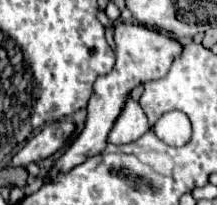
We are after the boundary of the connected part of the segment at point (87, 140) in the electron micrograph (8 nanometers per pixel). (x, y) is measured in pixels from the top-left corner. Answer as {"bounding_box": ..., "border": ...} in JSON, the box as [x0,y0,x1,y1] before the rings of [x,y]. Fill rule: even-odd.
{"bounding_box":[53,23,183,171],"border":[[[117,23],[115,25],[115,45],[117,45],[117,49],[115,49],[117,63],[109,73],[97,77],[97,81],[93,85],[91,101],[87,105],[85,129],[71,143],[71,147],[65,151],[65,155],[55,163],[55,167],[53,167],[55,171],[69,171],[71,167],[87,161],[89,157],[103,153],[103,149],[107,145],[109,131],[113,129],[117,117],[121,115],[121,109],[125,109],[125,101],[127,101],[129,93],[133,91],[133,87],[137,87],[139,83],[145,83],[145,81],[165,77],[165,73],[171,69],[173,61],[181,55],[181,49],[183,49],[183,45],[169,33],[157,31],[153,27],[137,25],[137,23]]]}

